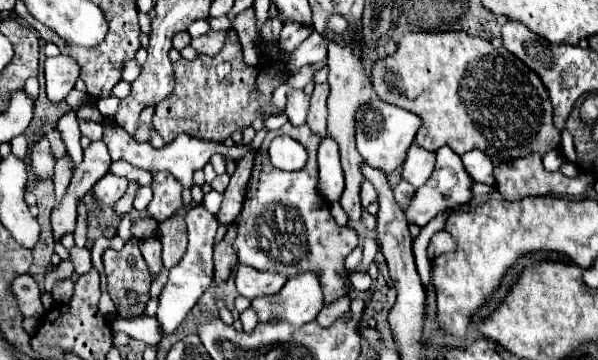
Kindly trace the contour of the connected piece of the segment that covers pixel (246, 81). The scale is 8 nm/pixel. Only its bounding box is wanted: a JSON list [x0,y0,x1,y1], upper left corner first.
[152,29,280,143]

